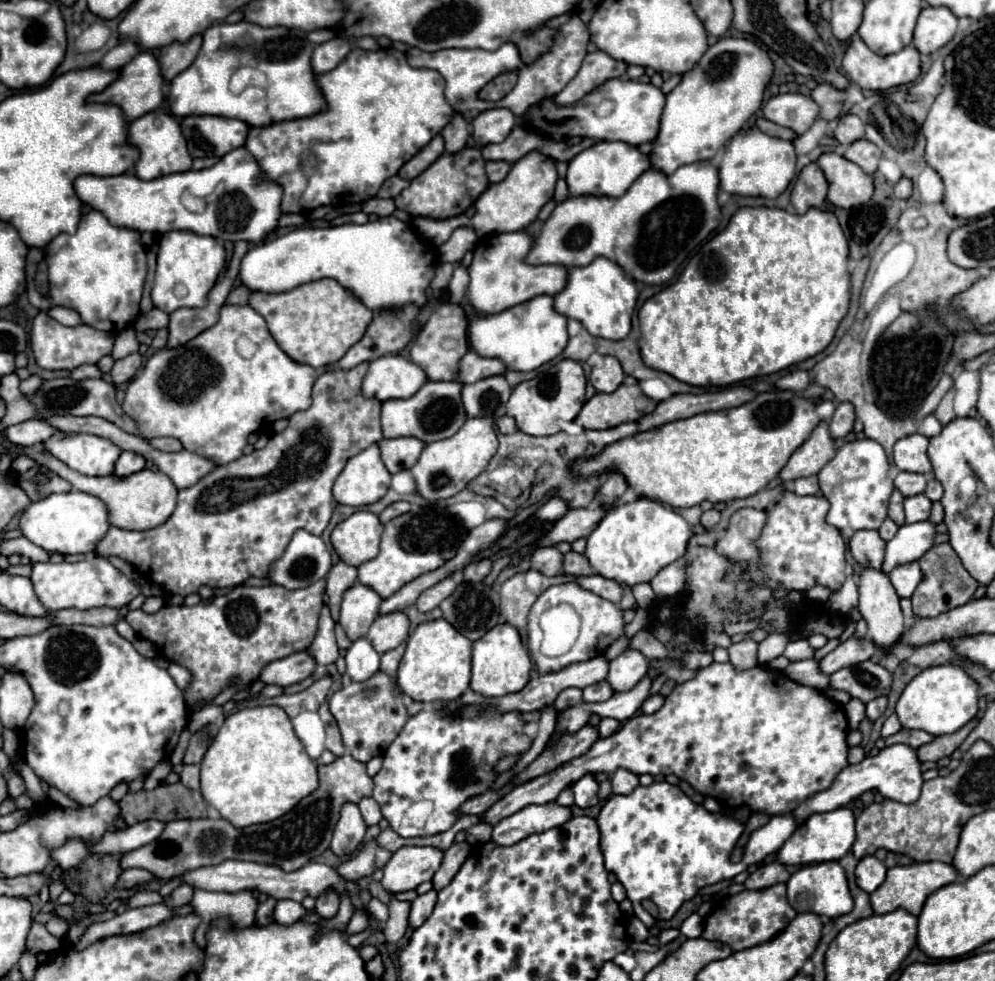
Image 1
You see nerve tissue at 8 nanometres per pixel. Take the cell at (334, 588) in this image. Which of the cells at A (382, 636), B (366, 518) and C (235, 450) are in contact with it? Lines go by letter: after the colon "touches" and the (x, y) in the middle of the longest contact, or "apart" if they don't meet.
A: apart
B: touches (347, 563)
C: apart

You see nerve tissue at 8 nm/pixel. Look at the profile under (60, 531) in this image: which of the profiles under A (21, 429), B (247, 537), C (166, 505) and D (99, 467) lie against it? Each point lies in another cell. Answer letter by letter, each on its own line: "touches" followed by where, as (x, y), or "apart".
A: apart
B: touches (101, 539)
C: touches (97, 498)
D: apart

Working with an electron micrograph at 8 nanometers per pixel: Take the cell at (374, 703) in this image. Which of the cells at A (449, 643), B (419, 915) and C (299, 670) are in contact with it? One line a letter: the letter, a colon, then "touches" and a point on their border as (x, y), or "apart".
A: touches (399, 688)
B: apart
C: apart

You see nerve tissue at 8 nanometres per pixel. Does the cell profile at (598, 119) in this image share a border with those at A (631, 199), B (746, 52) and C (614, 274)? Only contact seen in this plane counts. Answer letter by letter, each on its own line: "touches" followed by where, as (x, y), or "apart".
A: apart
B: touches (661, 117)
C: apart

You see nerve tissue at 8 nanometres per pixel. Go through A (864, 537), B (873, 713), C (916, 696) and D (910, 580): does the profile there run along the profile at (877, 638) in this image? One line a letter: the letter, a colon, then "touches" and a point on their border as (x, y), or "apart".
A: touches (872, 568)
B: apart
C: apart
D: touches (893, 587)

